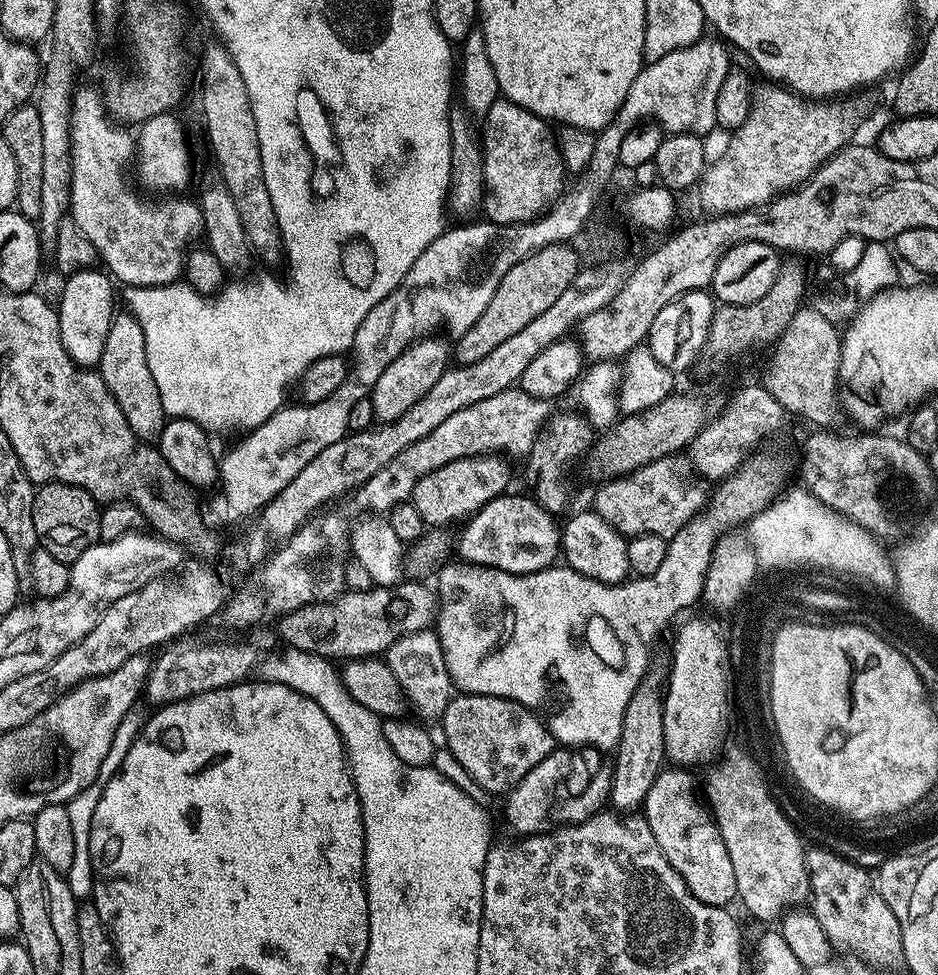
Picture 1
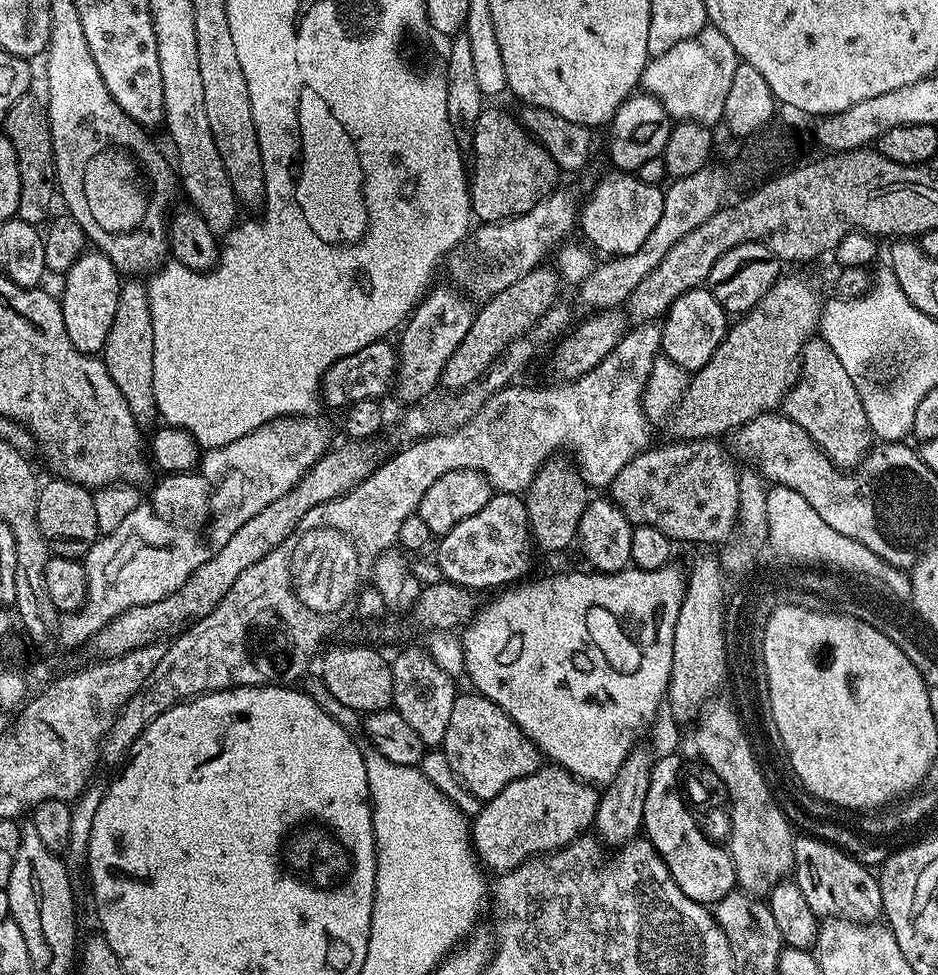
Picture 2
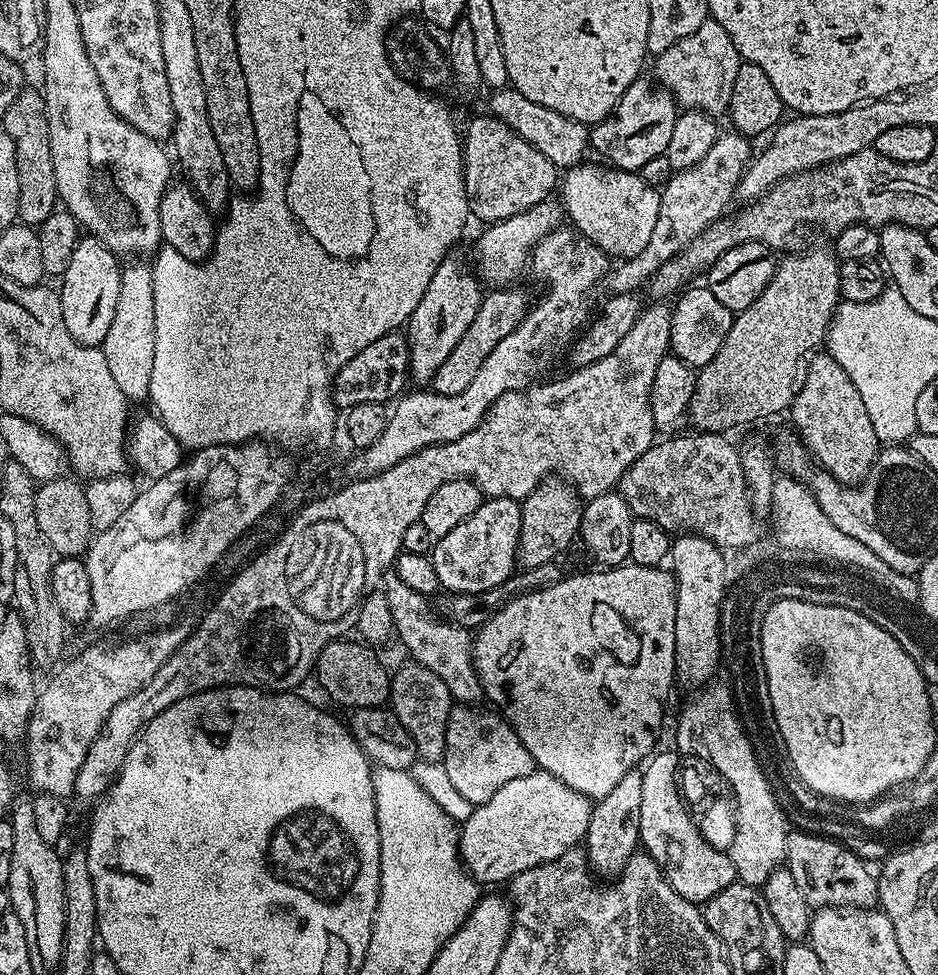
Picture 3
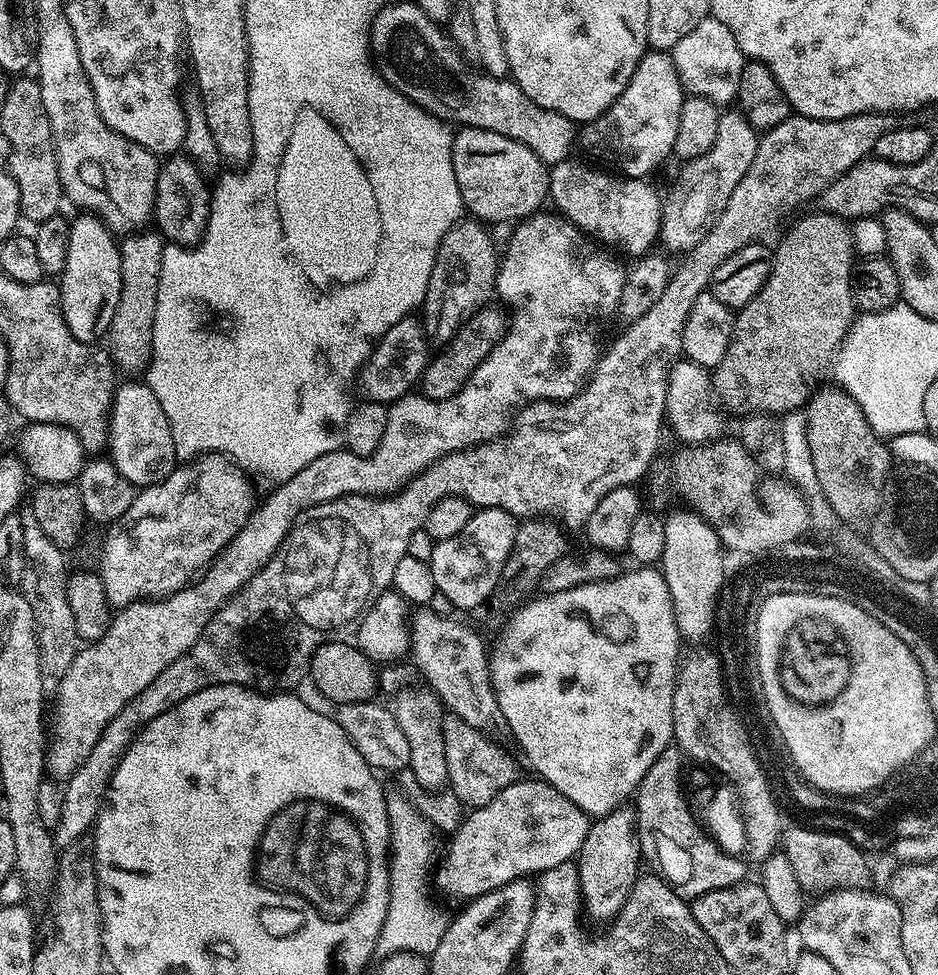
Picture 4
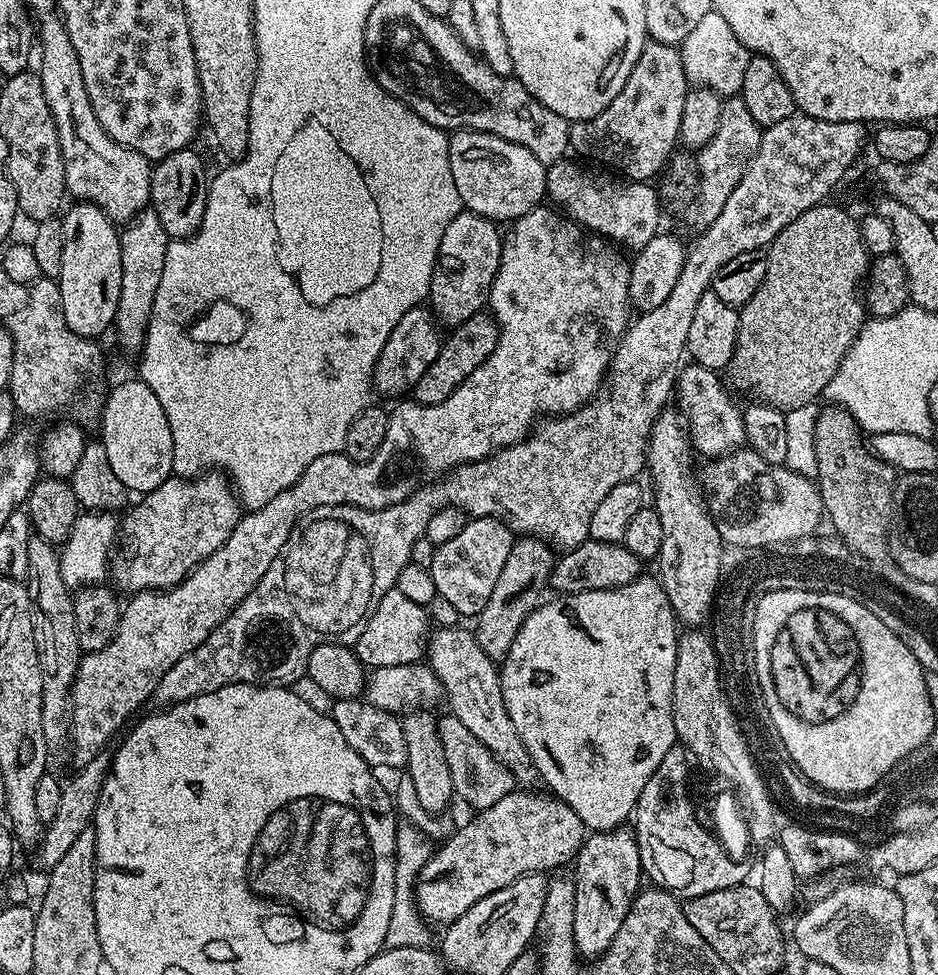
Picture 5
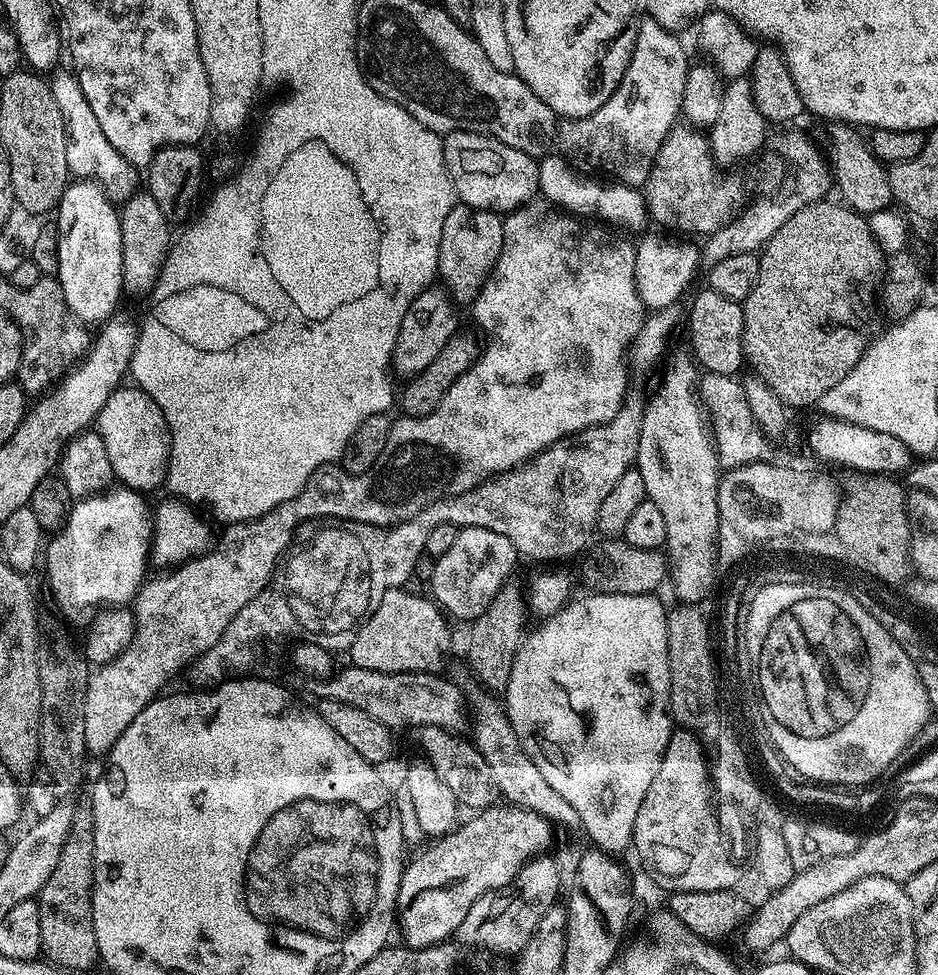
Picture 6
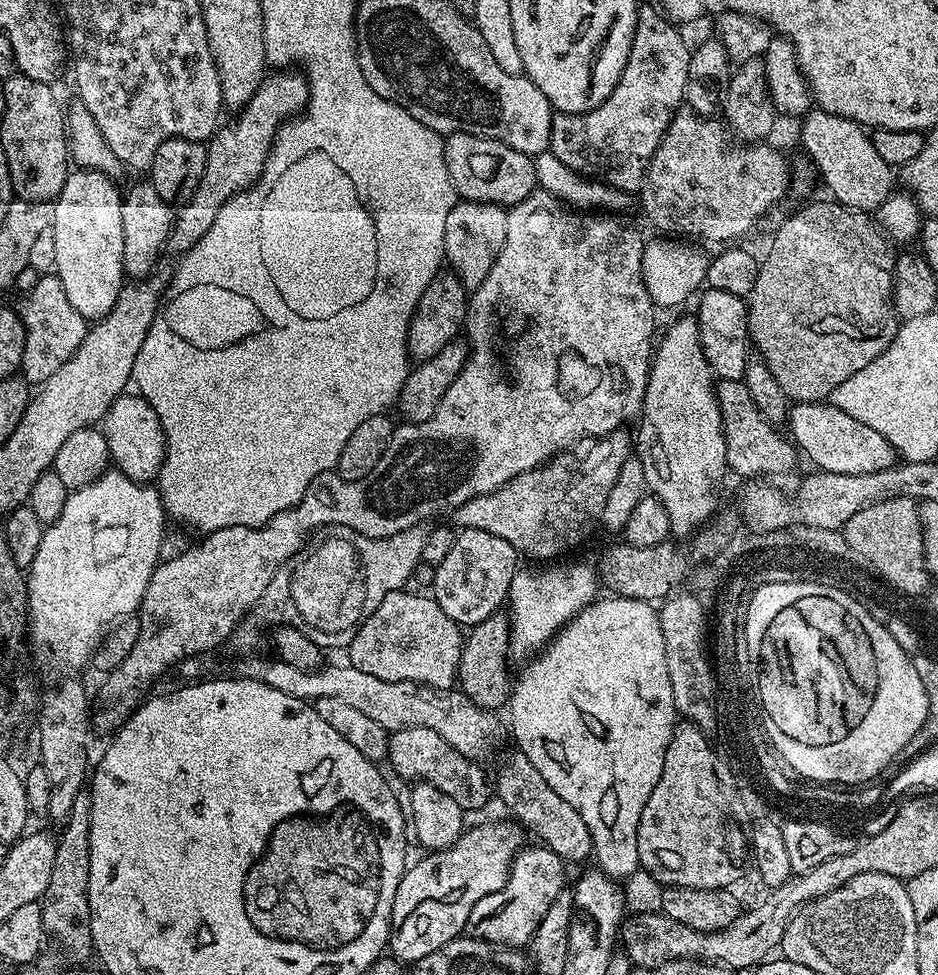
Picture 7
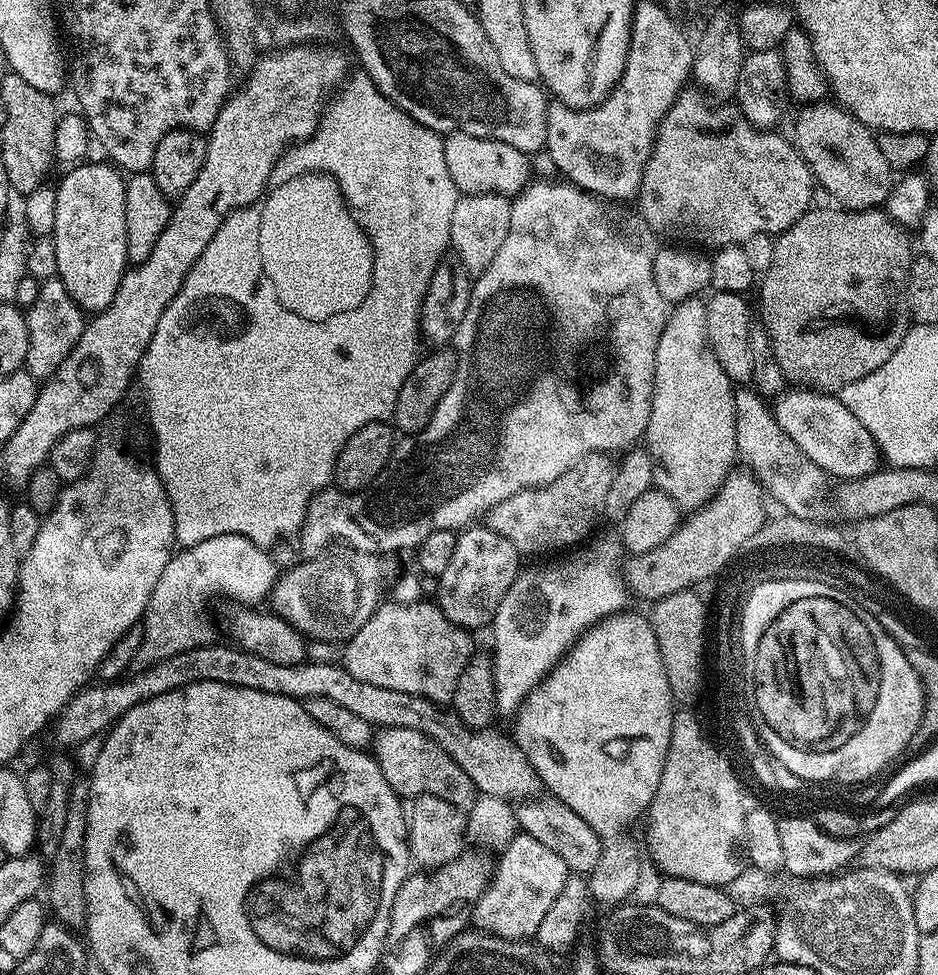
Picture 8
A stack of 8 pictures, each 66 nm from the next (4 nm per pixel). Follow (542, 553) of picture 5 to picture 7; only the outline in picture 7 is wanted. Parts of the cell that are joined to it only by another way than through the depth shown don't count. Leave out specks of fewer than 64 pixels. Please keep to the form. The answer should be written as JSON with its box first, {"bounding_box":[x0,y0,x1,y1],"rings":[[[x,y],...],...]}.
{"bounding_box":[459,611,512,710],"rings":[[[498,611],[488,620],[471,625],[469,632],[472,633],[464,636],[464,649],[460,655],[459,691],[481,710],[503,709],[510,695],[508,660],[510,661],[512,629],[509,617],[503,611]]]}

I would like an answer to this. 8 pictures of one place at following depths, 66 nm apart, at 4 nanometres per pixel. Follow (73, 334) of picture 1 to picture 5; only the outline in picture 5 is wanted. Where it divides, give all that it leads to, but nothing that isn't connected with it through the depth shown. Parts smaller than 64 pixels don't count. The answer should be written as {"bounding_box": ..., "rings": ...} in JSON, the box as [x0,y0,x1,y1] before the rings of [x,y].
{"bounding_box":[58,202,122,338],"rings":[[[91,202],[73,203],[68,213],[63,213],[64,249],[62,270],[58,277],[60,305],[66,326],[74,334],[100,338],[113,327],[118,310],[118,294],[122,290],[122,254],[120,232],[108,215]]]}

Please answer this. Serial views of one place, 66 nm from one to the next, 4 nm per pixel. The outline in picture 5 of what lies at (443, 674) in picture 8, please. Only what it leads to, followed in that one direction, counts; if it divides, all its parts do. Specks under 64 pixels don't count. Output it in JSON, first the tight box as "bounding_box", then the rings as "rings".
{"bounding_box":[354,587,430,669],"rings":[[[396,587],[391,588],[368,613],[362,634],[354,645],[356,657],[365,669],[417,663],[425,655],[426,641],[430,636],[428,616],[424,612],[427,612],[425,605],[410,602]]]}

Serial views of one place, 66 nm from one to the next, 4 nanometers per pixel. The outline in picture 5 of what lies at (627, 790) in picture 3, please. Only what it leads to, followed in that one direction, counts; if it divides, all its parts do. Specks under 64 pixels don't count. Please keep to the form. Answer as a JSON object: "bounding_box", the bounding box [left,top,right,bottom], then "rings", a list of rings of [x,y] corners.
{"bounding_box":[574,827,641,958],"rings":[[[631,827],[612,828],[609,832],[585,835],[574,857],[576,893],[574,894],[574,942],[584,958],[598,958],[614,942],[636,893],[641,891],[640,847]]]}

